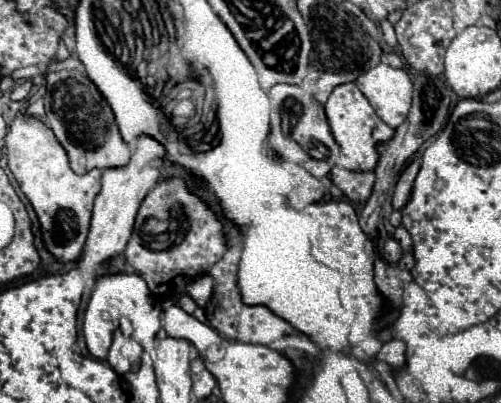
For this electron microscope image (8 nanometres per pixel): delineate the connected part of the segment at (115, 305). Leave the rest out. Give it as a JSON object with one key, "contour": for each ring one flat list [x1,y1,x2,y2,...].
{"contour":[[112,274,112,276,102,276,96,282,96,288,90,296,90,302,84,312,84,320,82,320,84,340,86,340,86,346,94,358,106,360,108,348,112,344,112,332,118,328,122,316,128,318,134,328,132,338,138,344,142,344,146,350,150,348,150,352,152,352,152,348,156,344,156,334,162,328,160,310,152,304,148,286,138,274]]}

